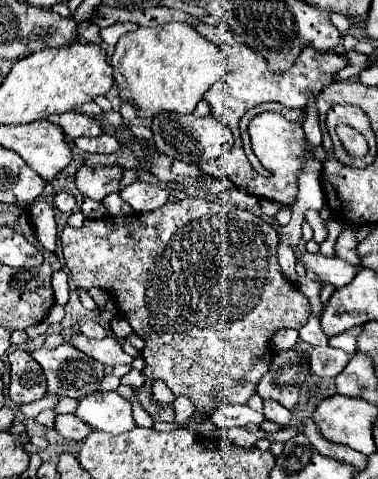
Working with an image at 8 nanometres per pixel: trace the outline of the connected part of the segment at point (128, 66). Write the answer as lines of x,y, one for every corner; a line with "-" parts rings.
163,23
155,27
139,27
119,39
111,57
113,77
119,95
135,101
139,119
151,119
161,111
193,113
203,93
223,75
217,65
217,45
205,39
189,23

